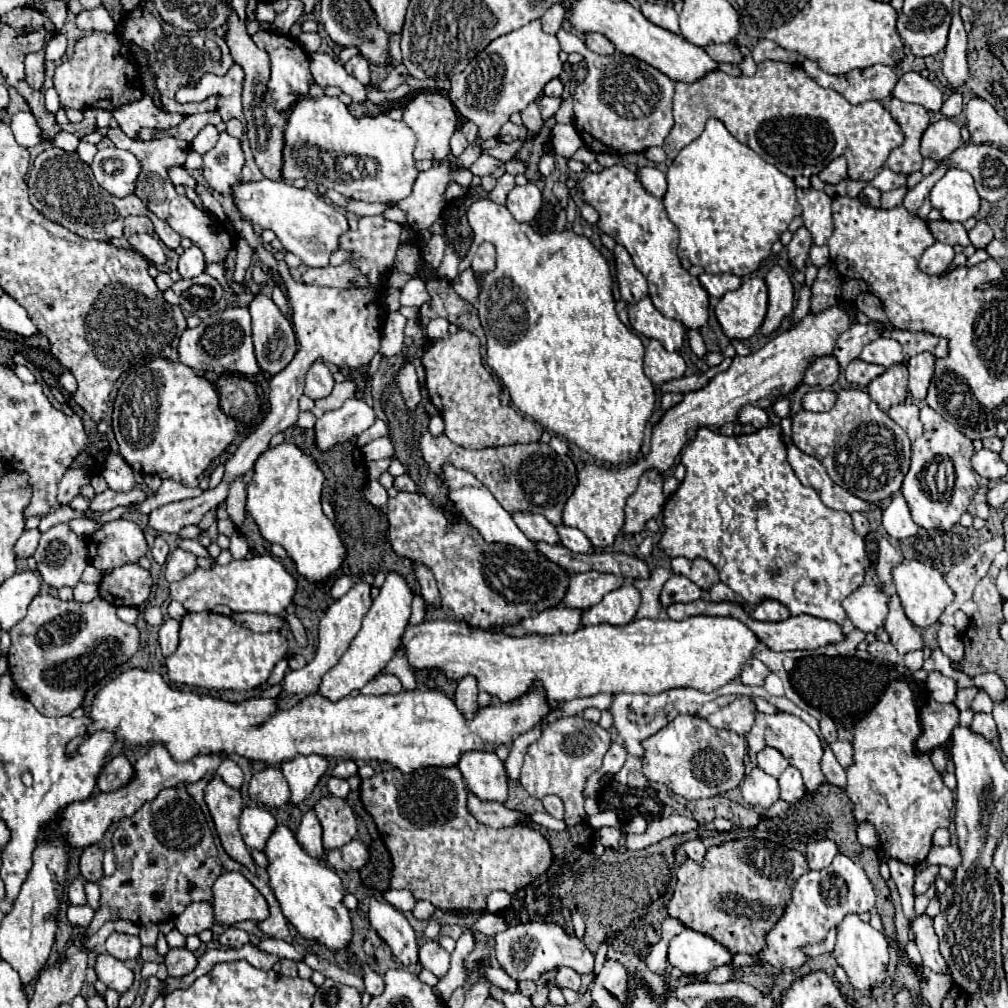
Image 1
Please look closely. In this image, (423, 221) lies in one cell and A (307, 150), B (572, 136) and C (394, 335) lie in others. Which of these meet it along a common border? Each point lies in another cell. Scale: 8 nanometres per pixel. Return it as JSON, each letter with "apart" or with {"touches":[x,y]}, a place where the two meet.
{"A":{"touches":[411,192]},"B":"apart","C":"apart"}

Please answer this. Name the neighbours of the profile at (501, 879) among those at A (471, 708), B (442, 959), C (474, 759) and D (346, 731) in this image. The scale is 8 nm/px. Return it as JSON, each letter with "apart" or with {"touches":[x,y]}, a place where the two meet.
{"A":"apart","B":"apart","C":{"touches":[463,778]},"D":{"touches":[424,767]}}

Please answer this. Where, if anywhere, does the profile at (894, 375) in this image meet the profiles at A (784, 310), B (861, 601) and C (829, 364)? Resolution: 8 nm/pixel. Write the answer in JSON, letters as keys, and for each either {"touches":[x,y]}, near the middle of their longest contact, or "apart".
{"A":"apart","B":"apart","C":"apart"}

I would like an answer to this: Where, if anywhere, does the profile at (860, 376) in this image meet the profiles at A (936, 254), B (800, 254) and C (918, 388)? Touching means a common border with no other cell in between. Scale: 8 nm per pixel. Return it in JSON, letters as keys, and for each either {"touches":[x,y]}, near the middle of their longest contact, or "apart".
{"A":"apart","B":"apart","C":"apart"}

